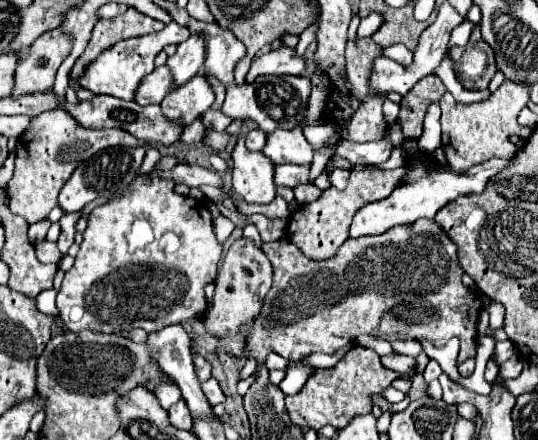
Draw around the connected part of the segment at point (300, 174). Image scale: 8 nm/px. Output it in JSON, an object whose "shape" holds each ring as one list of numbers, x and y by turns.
{"shape":[[277,165,275,167,275,183,297,187,309,181,309,165]]}

